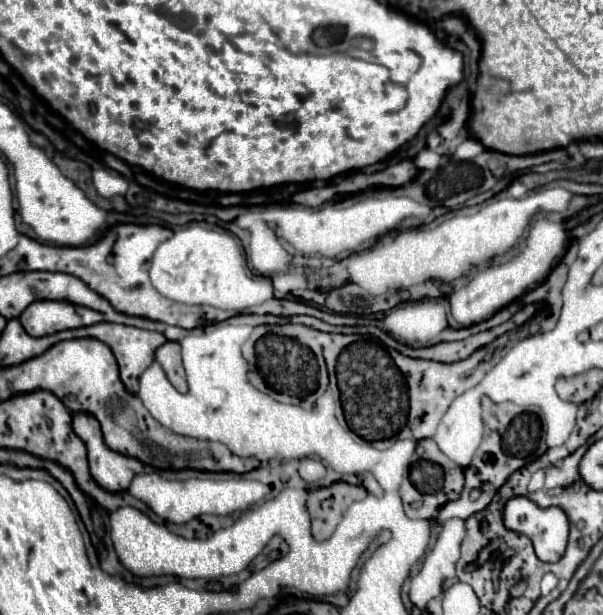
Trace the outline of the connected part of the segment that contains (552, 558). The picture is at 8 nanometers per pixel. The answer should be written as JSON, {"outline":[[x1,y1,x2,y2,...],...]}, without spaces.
{"outline":[[515,497,505,507,505,527,527,535,533,541,537,557,545,563,555,563,565,553,569,523,565,521,565,513,561,509,555,509,555,507,545,507,543,509,543,507,535,505,533,501,529,501,527,497]]}

